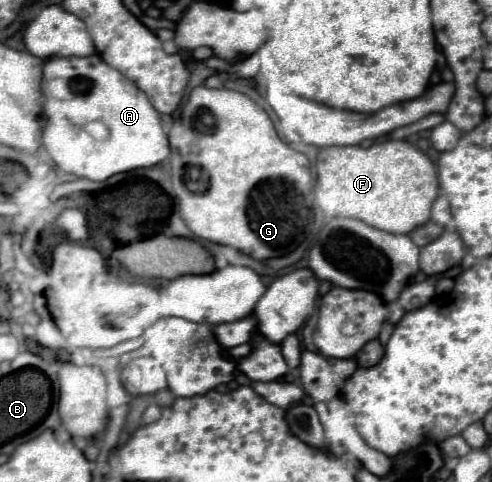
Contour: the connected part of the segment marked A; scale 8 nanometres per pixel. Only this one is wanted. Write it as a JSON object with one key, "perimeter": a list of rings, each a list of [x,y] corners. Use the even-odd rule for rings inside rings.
{"perimeter":[[[97,54],[79,58],[49,58],[43,64],[43,108],[41,118],[47,120],[47,124],[41,128],[41,146],[47,150],[47,154],[53,158],[53,162],[67,174],[89,178],[95,182],[103,182],[113,174],[135,170],[135,168],[149,168],[169,158],[169,140],[163,132],[159,112],[151,106],[149,98],[119,70],[107,66]],[[55,80],[69,80],[73,82],[71,98],[59,100],[51,90],[49,84]]]}

